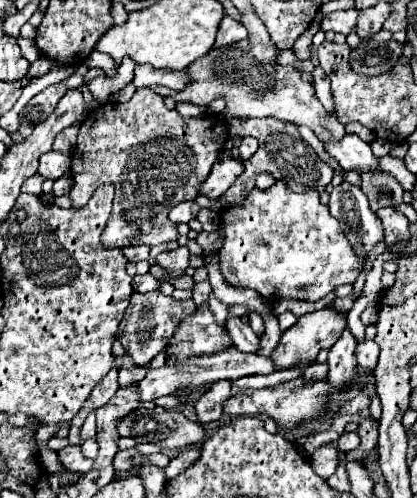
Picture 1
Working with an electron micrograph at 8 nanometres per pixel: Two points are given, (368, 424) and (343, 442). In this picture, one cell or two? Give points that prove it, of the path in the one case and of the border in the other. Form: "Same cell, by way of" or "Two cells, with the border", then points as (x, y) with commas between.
Two cells, with the border (347, 452), (353, 451), (354, 449), (356, 449), (356, 447), (358, 447), (358, 445), (360, 445), (360, 435), (358, 435), (357, 431)

